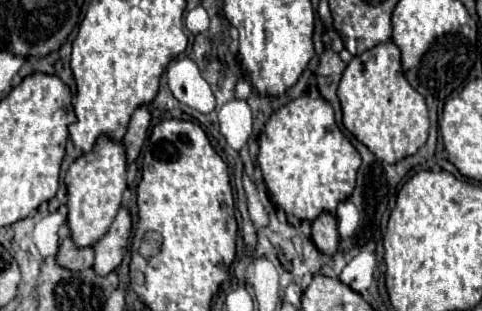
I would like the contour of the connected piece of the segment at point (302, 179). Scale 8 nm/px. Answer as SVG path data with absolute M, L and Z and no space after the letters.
M303 95L299 99L293 99L279 111L271 115L271 119L265 125L263 135L259 137L259 155L257 163L263 171L265 185L275 201L277 207L281 207L287 215L291 213L299 221L315 221L321 213L333 213L339 203L347 201L355 189L355 177L361 167L361 155L357 149L349 143L349 139L339 131L335 125L335 115L331 105L317 97Z

